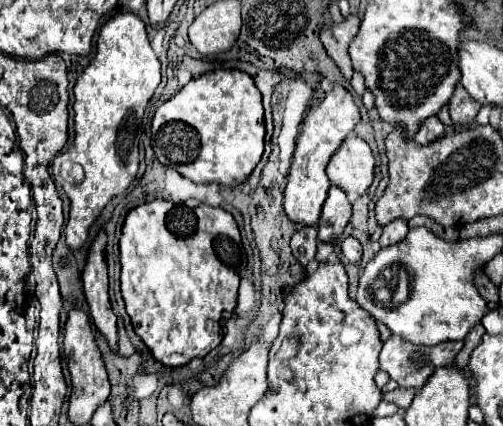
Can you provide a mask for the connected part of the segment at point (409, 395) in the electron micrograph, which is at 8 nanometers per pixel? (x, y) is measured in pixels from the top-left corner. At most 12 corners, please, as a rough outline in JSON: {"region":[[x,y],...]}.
{"region":[[395,389],[383,399],[401,409],[411,405],[415,389]]}

